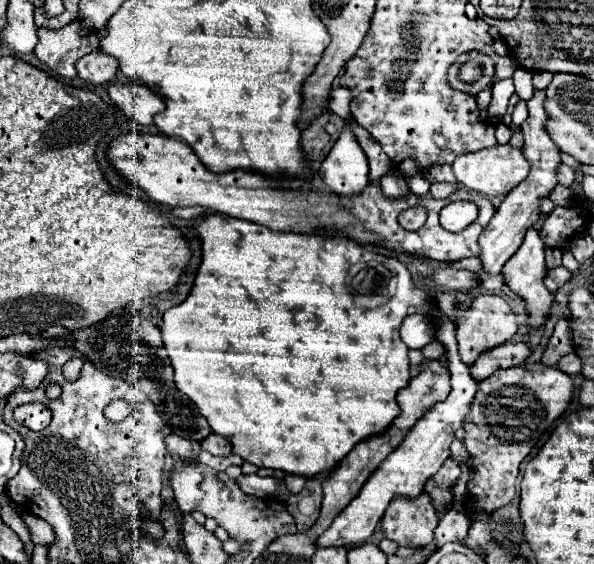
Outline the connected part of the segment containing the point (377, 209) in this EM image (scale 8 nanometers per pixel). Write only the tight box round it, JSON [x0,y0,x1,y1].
[108,135,494,263]

